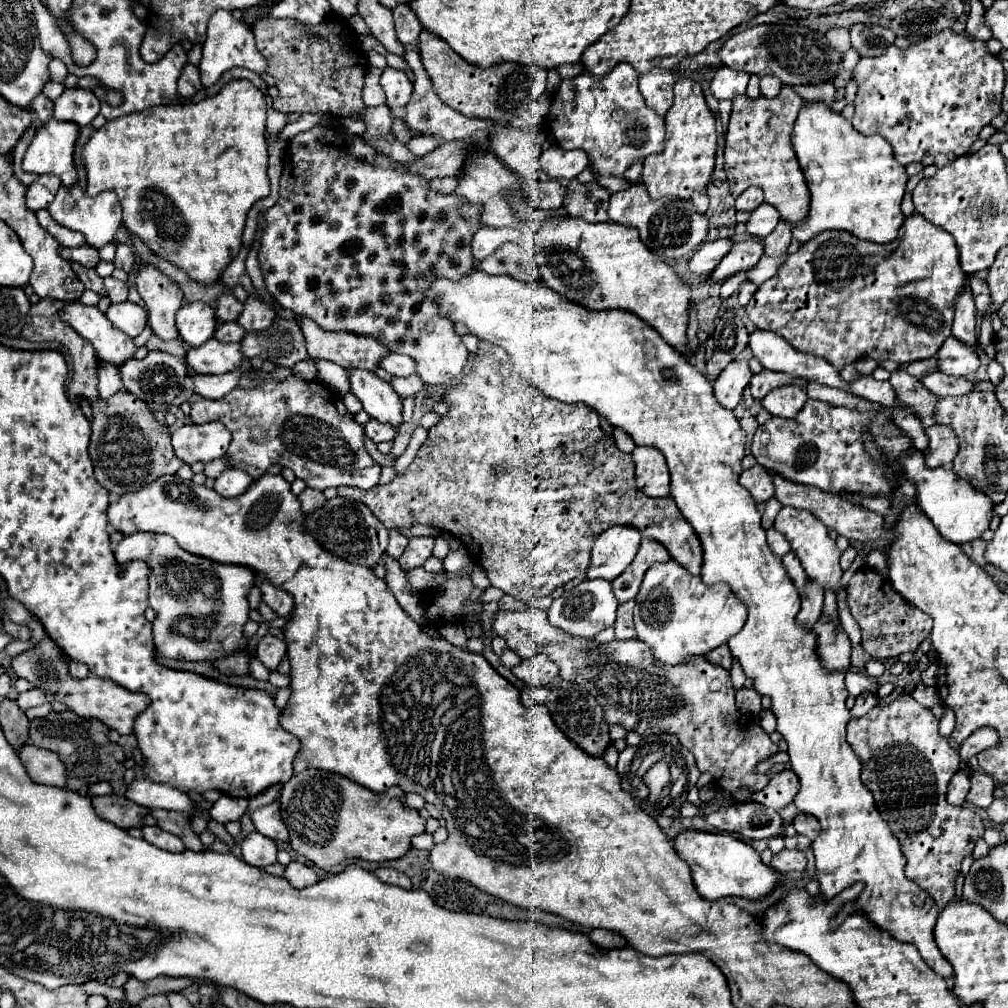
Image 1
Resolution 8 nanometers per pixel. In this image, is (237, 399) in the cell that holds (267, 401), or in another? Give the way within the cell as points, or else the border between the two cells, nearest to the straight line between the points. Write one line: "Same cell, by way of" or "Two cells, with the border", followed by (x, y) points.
Same cell, by way of (252, 395)

